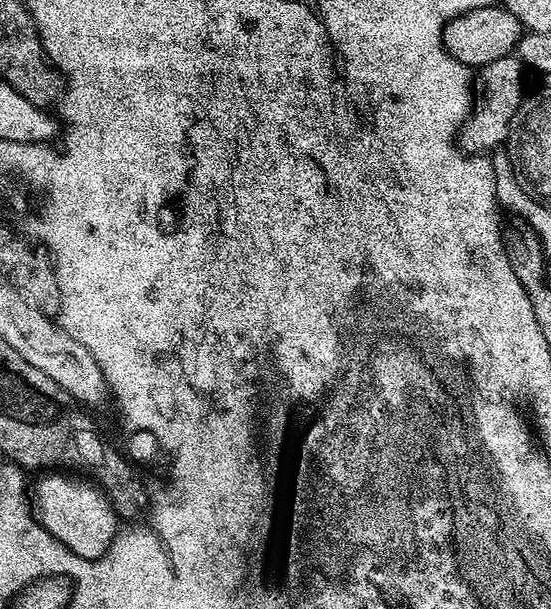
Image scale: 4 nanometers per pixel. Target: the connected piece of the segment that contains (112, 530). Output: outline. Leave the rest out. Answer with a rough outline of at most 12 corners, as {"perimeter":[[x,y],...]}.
{"perimeter":[[43,473],[34,522],[77,557],[99,559],[117,516],[90,482]]}

